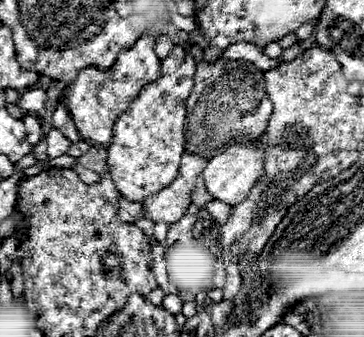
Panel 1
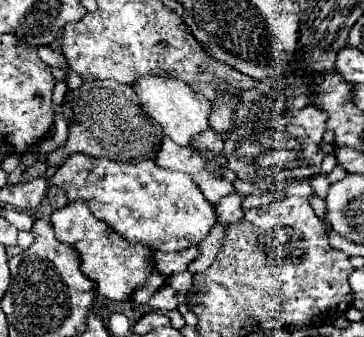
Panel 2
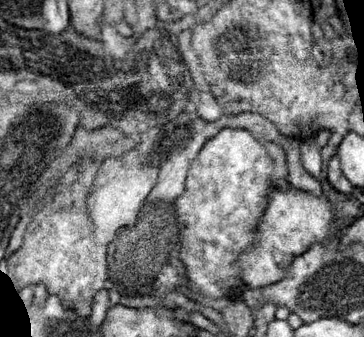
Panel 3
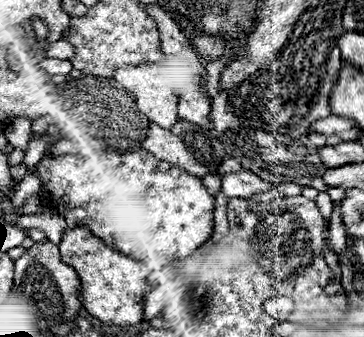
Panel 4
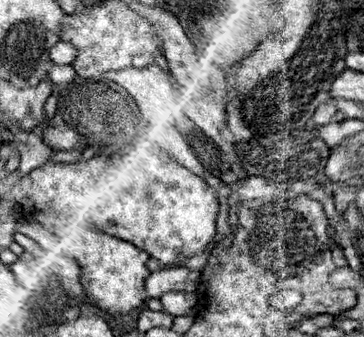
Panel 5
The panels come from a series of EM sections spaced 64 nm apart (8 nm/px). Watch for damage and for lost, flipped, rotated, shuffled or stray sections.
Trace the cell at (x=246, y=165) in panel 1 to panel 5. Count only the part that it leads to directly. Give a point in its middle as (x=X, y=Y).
(x=150, y=87)

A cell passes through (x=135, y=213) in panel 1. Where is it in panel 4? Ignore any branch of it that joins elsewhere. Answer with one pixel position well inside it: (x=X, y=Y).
(x=243, y=185)

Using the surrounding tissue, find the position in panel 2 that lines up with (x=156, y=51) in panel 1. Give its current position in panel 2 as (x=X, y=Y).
(x=66, y=201)

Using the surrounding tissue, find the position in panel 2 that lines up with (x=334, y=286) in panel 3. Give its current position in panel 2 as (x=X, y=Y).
(x=41, y=294)

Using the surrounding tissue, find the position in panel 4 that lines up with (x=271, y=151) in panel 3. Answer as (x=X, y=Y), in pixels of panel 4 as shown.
(x=181, y=258)

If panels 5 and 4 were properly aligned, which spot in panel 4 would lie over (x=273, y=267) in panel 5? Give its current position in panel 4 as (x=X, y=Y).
(x=269, y=271)

